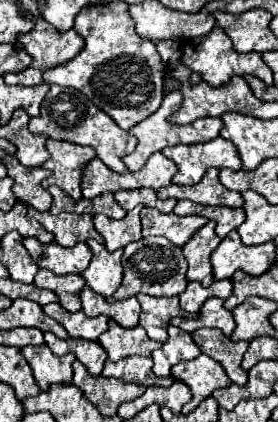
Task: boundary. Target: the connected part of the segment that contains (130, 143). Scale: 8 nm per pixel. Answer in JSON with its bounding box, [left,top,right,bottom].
[28,86,136,174]

